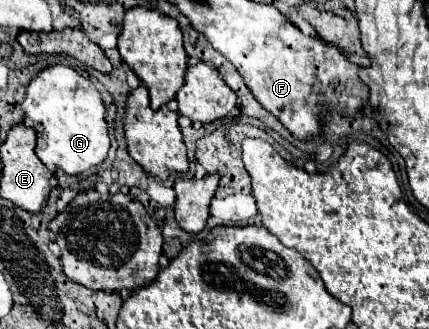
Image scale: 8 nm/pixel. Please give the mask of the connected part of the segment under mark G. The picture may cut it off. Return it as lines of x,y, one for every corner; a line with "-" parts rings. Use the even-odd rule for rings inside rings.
62,64
44,68
30,82
22,108
38,134
36,154
50,170
62,168
66,174
74,176
106,160
110,136
102,96
96,86
74,68

